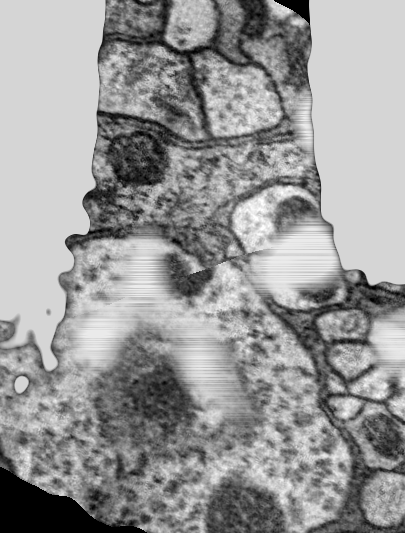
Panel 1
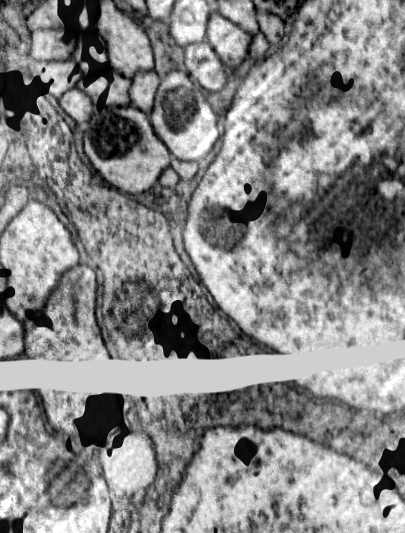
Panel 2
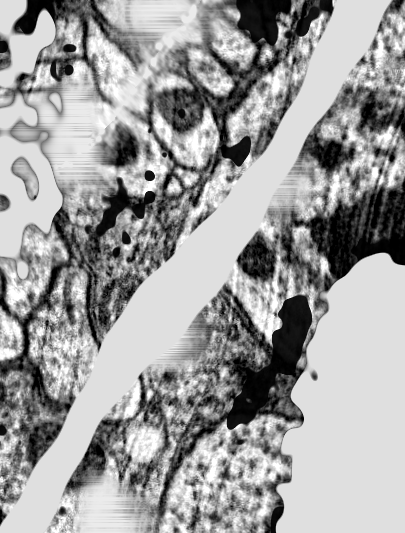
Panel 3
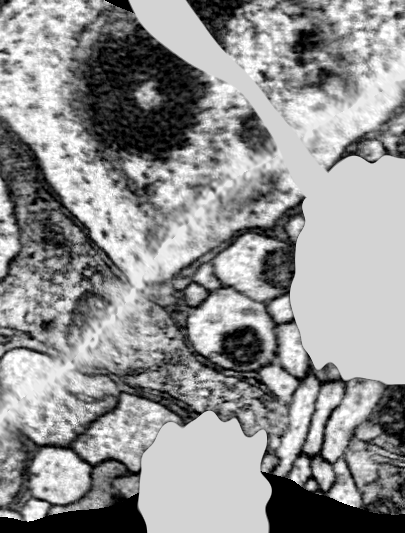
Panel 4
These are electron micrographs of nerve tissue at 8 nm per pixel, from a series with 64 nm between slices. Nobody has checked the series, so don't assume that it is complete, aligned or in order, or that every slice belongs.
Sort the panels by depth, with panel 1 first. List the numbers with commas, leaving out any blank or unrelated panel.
1, 2, 3, 4

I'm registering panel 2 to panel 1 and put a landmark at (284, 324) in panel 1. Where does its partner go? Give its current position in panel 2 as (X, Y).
(230, 120)

